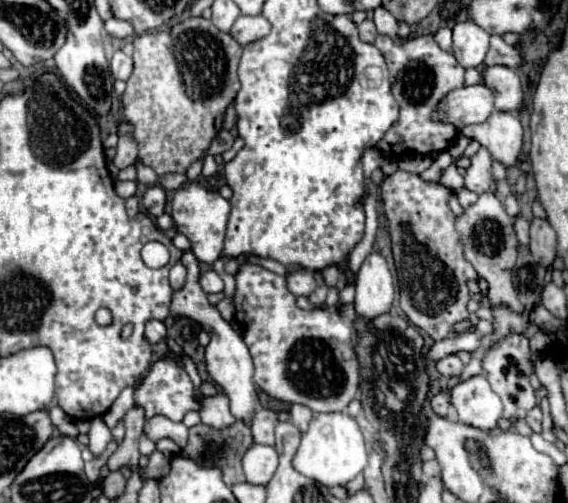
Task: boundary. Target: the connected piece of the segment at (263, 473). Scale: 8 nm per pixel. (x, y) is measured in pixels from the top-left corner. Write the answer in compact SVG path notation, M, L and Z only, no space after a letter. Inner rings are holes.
M254 443L246 451L246 455L242 459L242 467L244 467L248 483L252 483L252 485L266 485L272 479L276 467L278 467L276 449L270 447L270 445Z

